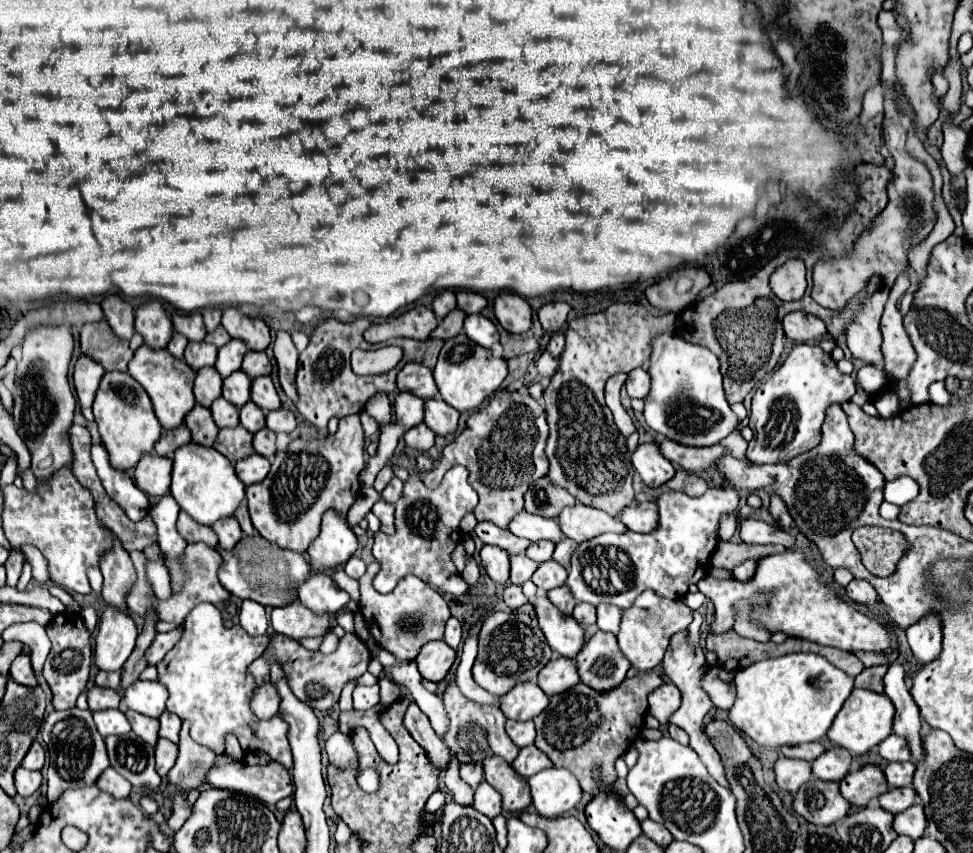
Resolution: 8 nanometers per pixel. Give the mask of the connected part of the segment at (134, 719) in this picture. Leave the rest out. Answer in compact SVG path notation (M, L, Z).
M126 711L126 717L128 717L130 725L132 725L132 731L140 739L144 739L150 745L156 745L156 741L158 741L158 719L144 717L144 715L136 713L136 711Z

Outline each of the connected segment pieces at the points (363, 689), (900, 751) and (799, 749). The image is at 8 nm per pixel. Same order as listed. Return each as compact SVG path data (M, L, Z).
M376 683L372 686L357 686L352 694L355 710L368 710L380 701L380 688Z
M892 733L890 737L886 737L886 739L878 745L878 753L880 753L880 757L886 759L888 763L892 763L892 761L898 761L898 763L910 761L908 745L904 745L902 737L896 737L894 733Z
M804 743L804 745L792 745L792 747L782 747L780 749L786 757L792 759L804 759L808 763L812 763L816 757L820 757L826 749L822 743Z

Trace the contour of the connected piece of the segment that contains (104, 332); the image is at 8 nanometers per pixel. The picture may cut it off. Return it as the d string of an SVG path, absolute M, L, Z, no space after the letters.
M106 321L88 323L80 331L80 347L86 357L100 363L106 371L126 371L132 359L128 341L116 337Z

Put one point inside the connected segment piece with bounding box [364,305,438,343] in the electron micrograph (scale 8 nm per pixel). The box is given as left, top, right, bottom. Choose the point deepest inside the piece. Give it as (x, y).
(418, 323)

